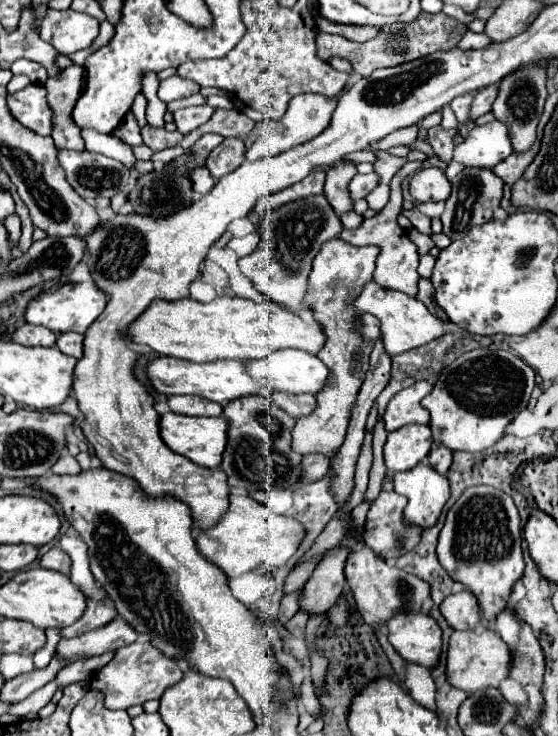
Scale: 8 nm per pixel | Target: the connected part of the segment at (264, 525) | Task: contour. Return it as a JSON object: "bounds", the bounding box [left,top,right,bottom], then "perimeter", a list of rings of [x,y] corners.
{"bounds":[197,494,305,584],"perimeter":[[[231,494],[231,504],[223,520],[215,528],[197,536],[197,550],[203,558],[219,566],[219,570],[227,576],[228,584],[231,584],[245,572],[259,572],[267,576],[273,574],[276,568],[285,566],[285,562],[297,552],[303,536],[305,532],[299,520],[279,516],[247,494]]]}

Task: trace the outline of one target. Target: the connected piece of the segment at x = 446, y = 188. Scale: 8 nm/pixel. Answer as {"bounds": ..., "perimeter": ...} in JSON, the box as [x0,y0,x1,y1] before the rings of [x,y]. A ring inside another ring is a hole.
{"bounds":[409,168,451,202],"perimeter":[[[425,168],[413,174],[409,192],[417,202],[439,202],[451,194],[451,184],[441,168]]]}

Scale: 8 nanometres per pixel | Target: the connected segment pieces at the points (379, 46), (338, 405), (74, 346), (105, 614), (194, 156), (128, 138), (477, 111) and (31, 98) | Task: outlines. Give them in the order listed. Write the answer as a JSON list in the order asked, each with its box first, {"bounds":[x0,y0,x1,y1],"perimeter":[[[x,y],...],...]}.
[{"bounds":[317,12,467,76],"perimeter":[[[421,12],[417,16],[417,20],[413,22],[395,22],[395,24],[385,24],[379,28],[379,34],[367,42],[351,42],[345,40],[343,36],[335,36],[335,34],[325,34],[319,32],[317,34],[317,54],[321,60],[329,60],[331,56],[343,56],[353,64],[353,70],[359,76],[371,76],[371,72],[381,70],[381,68],[391,68],[391,66],[399,66],[403,62],[411,62],[417,58],[423,58],[431,52],[437,50],[451,50],[457,48],[459,40],[463,38],[463,34],[467,32],[467,26],[461,24],[459,20],[439,12],[439,14],[429,14],[429,12]]]},{"bounds":[291,238,379,458],"perimeter":[[[333,238],[321,246],[319,254],[313,260],[313,272],[309,274],[309,294],[305,296],[305,304],[313,308],[313,316],[323,326],[323,332],[327,336],[327,342],[317,356],[319,360],[323,360],[323,364],[327,364],[329,376],[327,384],[317,394],[315,412],[311,412],[311,416],[299,418],[295,428],[291,430],[291,448],[295,448],[295,452],[299,452],[301,456],[323,454],[331,458],[343,444],[351,406],[365,380],[371,352],[371,346],[367,346],[353,328],[353,318],[357,316],[357,312],[351,304],[361,292],[361,286],[373,278],[377,254],[379,248],[375,246],[353,246],[341,238]]]},{"bounds":[55,332,83,360],"perimeter":[[[65,332],[65,334],[59,334],[55,346],[57,346],[63,354],[73,356],[73,358],[77,358],[77,360],[83,356],[83,336],[77,334],[77,332]]]},{"bounds":[61,594,117,638],"perimeter":[[[107,594],[103,600],[91,600],[91,596],[87,596],[87,608],[85,608],[83,616],[75,624],[63,628],[61,638],[73,638],[73,636],[79,636],[93,628],[99,628],[99,626],[111,622],[115,616],[117,616],[115,604],[111,604],[111,598]]]},{"bounds":[129,134,223,218],"perimeter":[[[205,134],[205,136],[201,136],[193,144],[193,148],[191,148],[193,152],[191,154],[187,154],[183,158],[177,158],[177,160],[171,160],[169,164],[165,164],[165,168],[163,168],[161,174],[159,174],[159,170],[155,170],[155,172],[151,172],[147,176],[141,176],[137,180],[137,186],[129,192],[129,200],[133,202],[135,212],[149,214],[149,216],[159,218],[159,216],[169,216],[169,214],[185,208],[187,204],[191,204],[191,182],[187,178],[187,170],[193,170],[193,168],[203,166],[207,154],[213,148],[217,148],[221,142],[223,142],[221,136],[217,136],[217,134]]]},{"bounds":[115,112,143,146],"perimeter":[[[129,112],[129,114],[123,118],[123,122],[119,124],[119,128],[115,130],[115,134],[117,134],[123,142],[127,142],[129,146],[141,146],[141,144],[143,144],[143,138],[141,138],[141,132],[139,132],[139,130],[141,130],[141,128],[137,126],[133,112]]]},{"bounds":[469,86,499,120],"perimeter":[[[487,86],[475,92],[475,98],[471,102],[471,110],[469,110],[469,120],[477,120],[479,116],[491,112],[491,104],[495,102],[499,88],[497,86]]]},{"bounds":[7,84,53,136],"perimeter":[[[29,84],[27,88],[7,96],[7,108],[19,124],[31,128],[39,136],[47,136],[53,130],[53,110],[47,104],[47,90],[39,84]]]}]

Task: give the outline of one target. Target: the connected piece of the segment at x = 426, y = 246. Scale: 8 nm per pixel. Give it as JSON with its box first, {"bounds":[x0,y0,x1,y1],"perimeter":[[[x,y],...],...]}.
{"bounds":[409,228,435,254],"perimeter":[[[411,228],[411,230],[409,230],[409,236],[411,236],[411,242],[417,246],[419,254],[427,254],[427,252],[435,246],[435,244],[433,244],[433,240],[431,240],[431,236],[425,236],[425,234],[417,232],[415,228]]]}

